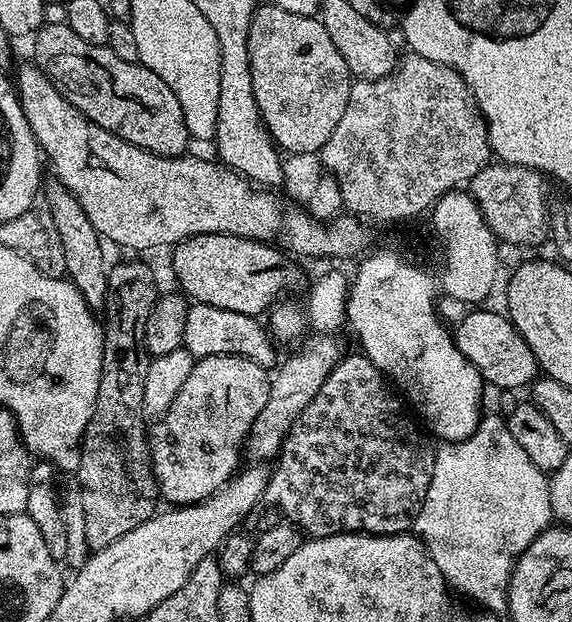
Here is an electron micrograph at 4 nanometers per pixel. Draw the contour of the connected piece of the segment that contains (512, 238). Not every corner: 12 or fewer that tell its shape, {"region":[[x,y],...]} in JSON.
{"region":[[491,162],[468,181],[503,245],[551,229],[543,173]]}

